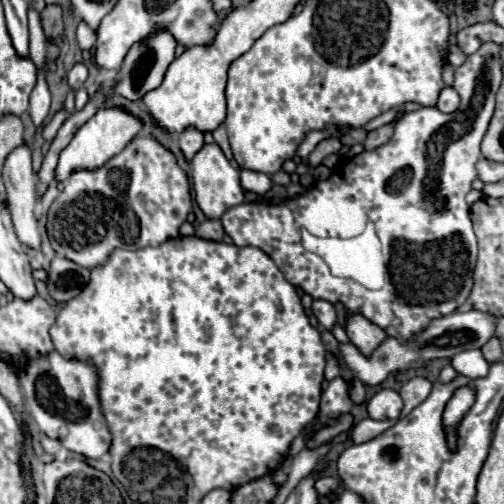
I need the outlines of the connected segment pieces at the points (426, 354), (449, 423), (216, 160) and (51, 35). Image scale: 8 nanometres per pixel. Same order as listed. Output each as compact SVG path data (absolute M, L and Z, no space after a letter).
M451 312L447 316L439 316L431 320L427 328L411 336L407 342L401 342L393 336L387 336L371 356L363 356L355 344L339 344L339 354L343 360L343 366L347 366L351 378L361 380L367 386L379 386L381 382L387 380L389 374L393 372L405 372L417 362L429 362L437 358L453 358L455 354L469 350L469 348L481 348L493 334L495 334L495 316L485 314L485 312Z
M463 386L459 388L453 398L449 400L447 408L445 408L445 414L443 414L443 424L445 424L445 430L447 430L447 440L449 440L449 448L453 450L455 448L455 432L457 432L457 424L461 422L461 418L465 416L465 412L471 408L475 400L475 394L469 386Z
M205 144L191 160L191 168L193 168L193 188L195 188L195 200L199 204L199 208L205 212L205 216L209 218L219 218L227 208L235 206L235 204L243 204L245 202L245 194L241 188L241 180L239 180L239 170L231 166L231 162L225 158L223 150L219 148L219 144Z
M47 4L41 12L41 26L45 32L47 42L57 40L63 34L63 20L61 20L61 8L57 4Z

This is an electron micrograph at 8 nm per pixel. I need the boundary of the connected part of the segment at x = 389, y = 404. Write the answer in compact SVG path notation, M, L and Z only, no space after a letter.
M379 390L367 402L367 410L373 420L397 420L401 408L403 408L403 400L395 390Z

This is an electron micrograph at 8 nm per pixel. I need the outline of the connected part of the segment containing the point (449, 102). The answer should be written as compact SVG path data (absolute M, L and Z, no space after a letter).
M451 86L443 88L443 92L439 94L437 108L441 112L455 112L459 108L459 94L455 92L455 88L451 88Z

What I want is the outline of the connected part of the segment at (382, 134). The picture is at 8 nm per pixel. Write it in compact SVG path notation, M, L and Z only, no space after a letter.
M393 124L381 126L381 128L373 130L373 132L369 132L369 136L367 136L367 140L363 142L363 146L365 146L365 150L367 150L367 148L379 148L379 146L387 144L387 140L389 140L391 136L393 136Z

